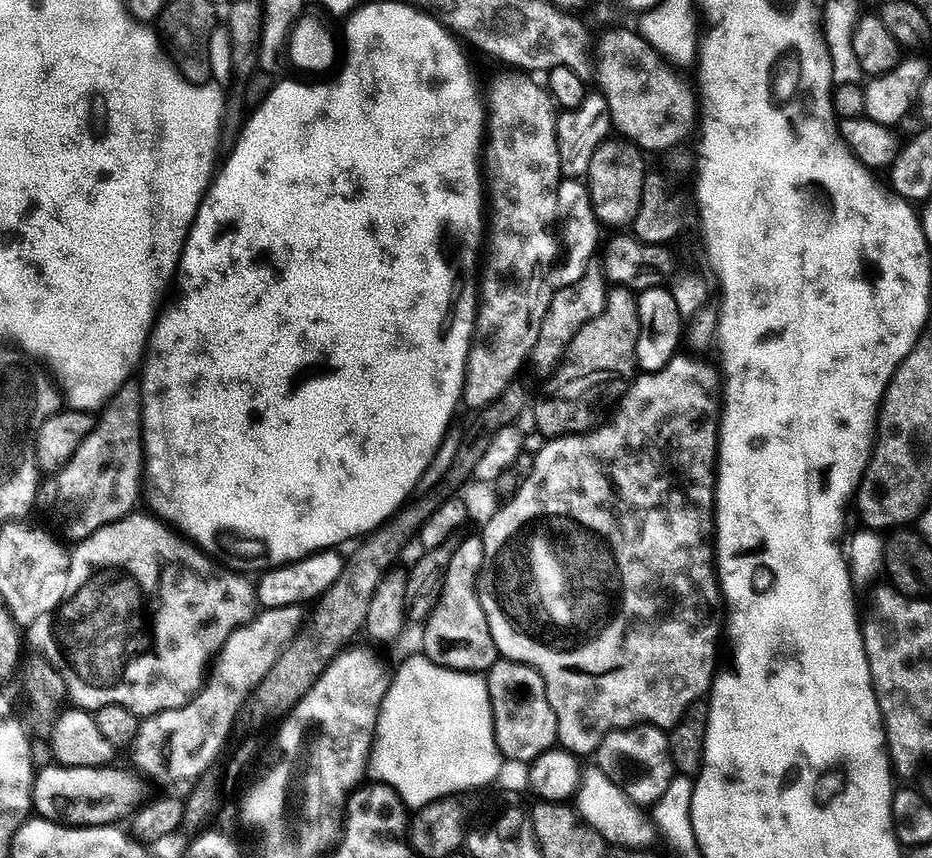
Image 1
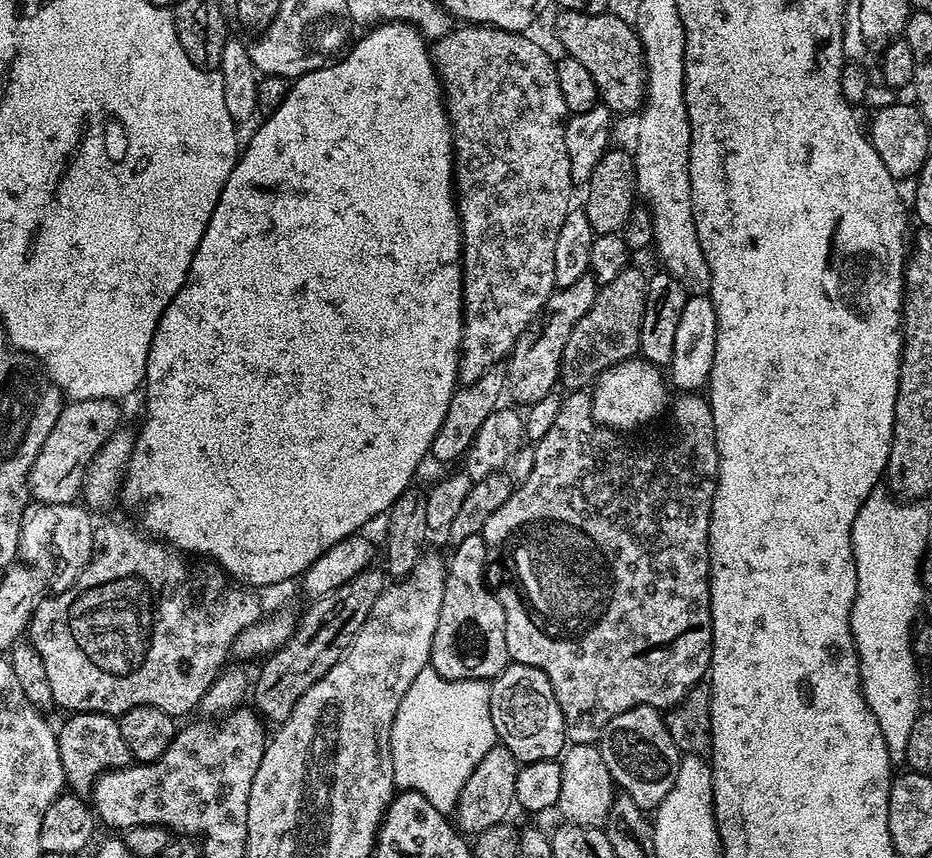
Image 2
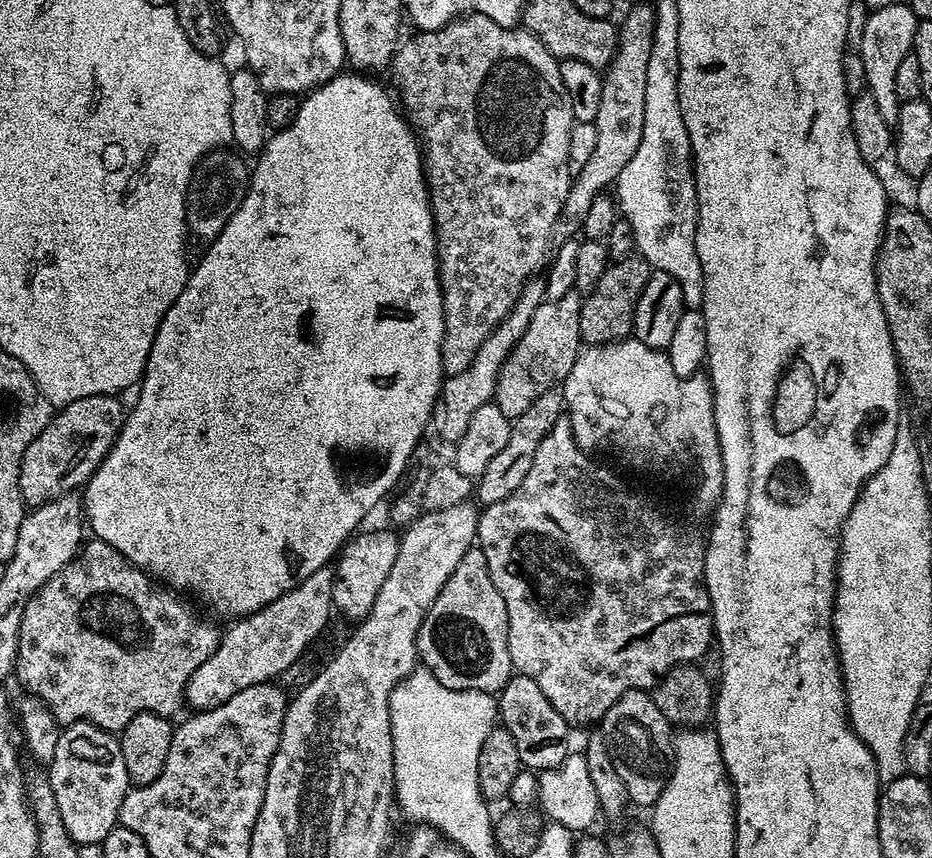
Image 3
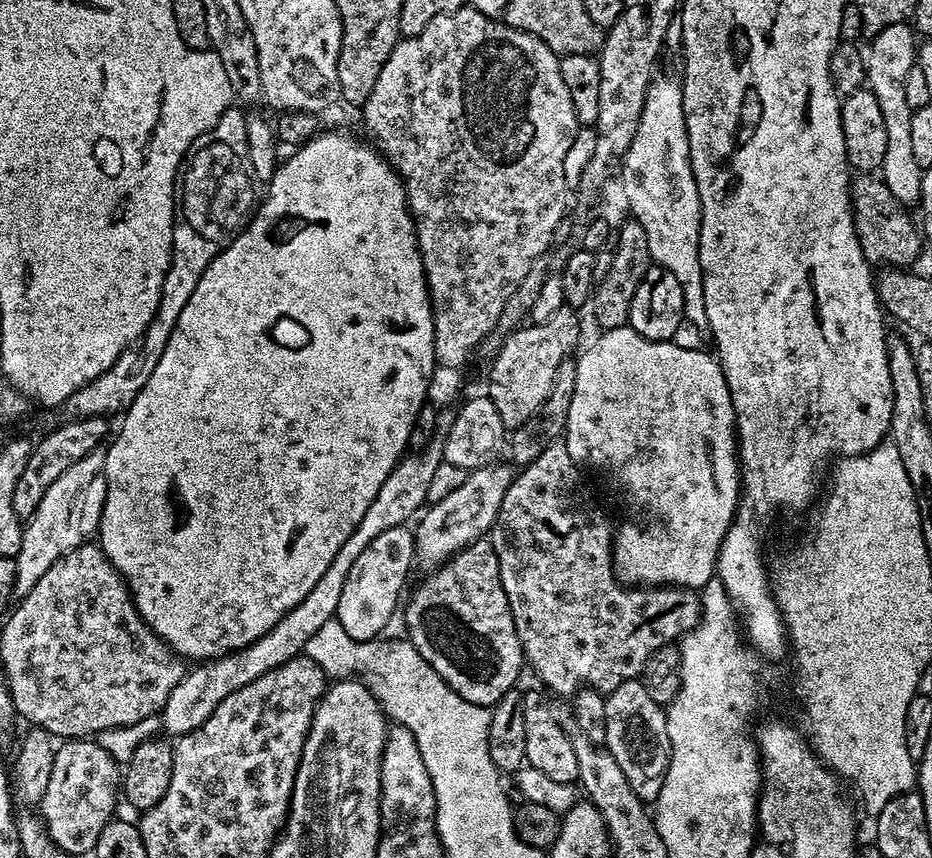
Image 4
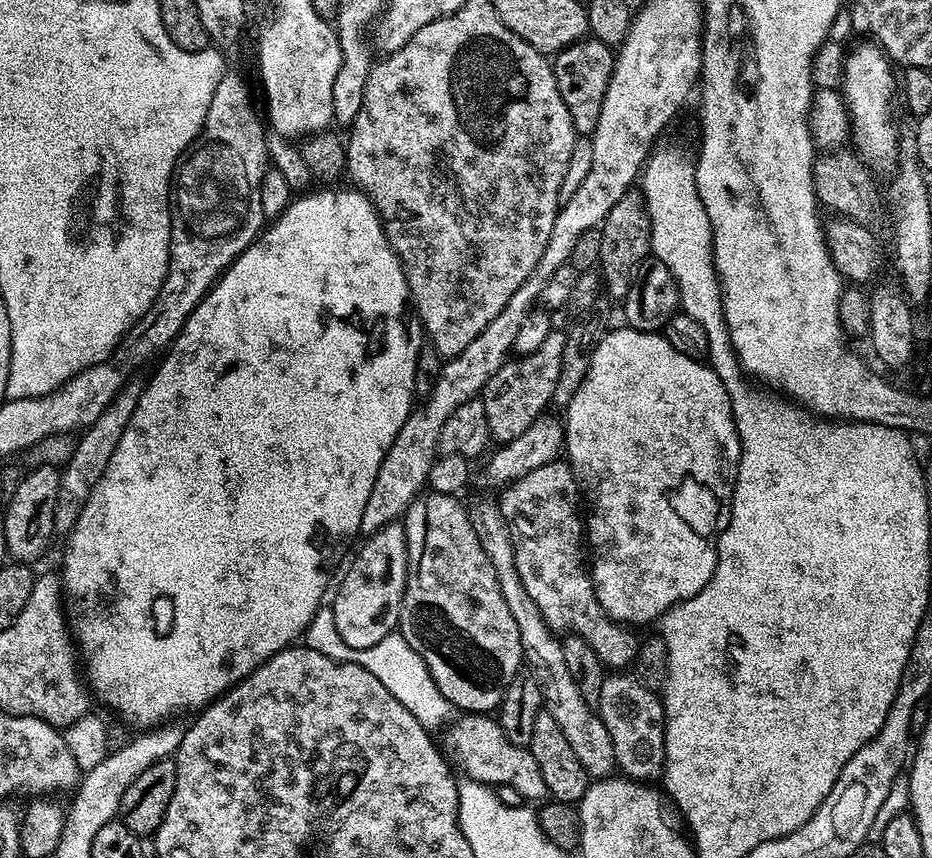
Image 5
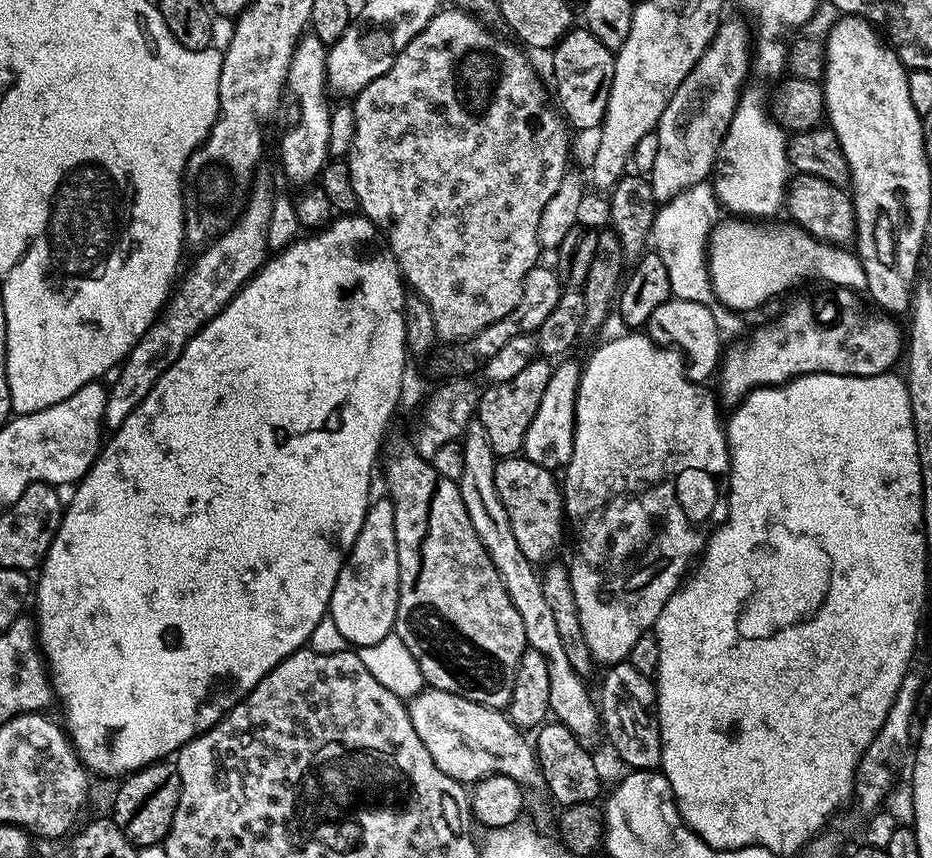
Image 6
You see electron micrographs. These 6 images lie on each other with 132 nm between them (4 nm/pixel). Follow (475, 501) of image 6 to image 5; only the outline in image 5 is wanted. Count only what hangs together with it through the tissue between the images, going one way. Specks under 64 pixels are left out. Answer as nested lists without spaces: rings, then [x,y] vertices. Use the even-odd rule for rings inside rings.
[[[499,507],[484,508],[480,513],[472,516],[472,525],[478,534],[478,542],[482,542],[482,550],[486,550],[486,558],[496,571],[498,586],[502,590],[502,598],[506,598],[506,606],[510,606],[510,614],[514,614],[514,623],[518,625],[518,638],[524,651],[523,659],[530,667],[531,675],[540,682],[540,694],[542,708],[558,722],[562,734],[566,734],[566,742],[570,742],[578,762],[586,770],[590,778],[608,778],[617,771],[614,758],[614,742],[610,742],[610,733],[602,722],[602,718],[593,709],[588,708],[578,692],[570,673],[566,668],[563,657],[563,646],[557,635],[542,618],[538,606],[534,606],[530,596],[522,586],[522,580],[518,578],[518,570],[514,562],[512,535],[508,533],[508,527],[504,525],[504,519]]]

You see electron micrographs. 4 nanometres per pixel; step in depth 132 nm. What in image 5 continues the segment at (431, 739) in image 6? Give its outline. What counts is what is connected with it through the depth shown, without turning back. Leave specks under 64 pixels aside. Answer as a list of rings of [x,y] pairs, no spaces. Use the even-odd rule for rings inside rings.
[[[466,714],[461,719],[462,724],[452,734],[452,748],[456,751],[457,760],[464,767],[463,775],[467,779],[489,786],[509,784],[528,802],[540,802],[548,796],[542,770],[538,770],[538,762],[534,762],[534,754],[527,748],[519,748],[510,743],[491,715]]]

